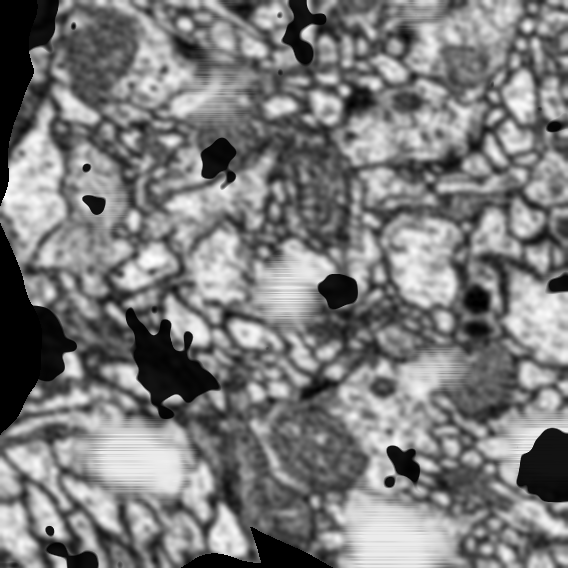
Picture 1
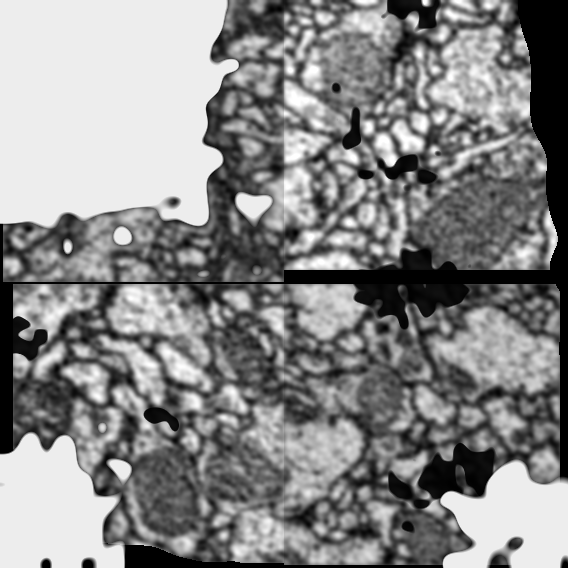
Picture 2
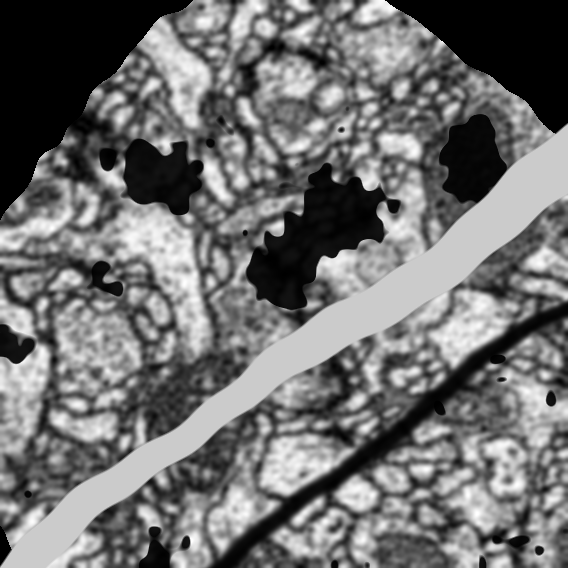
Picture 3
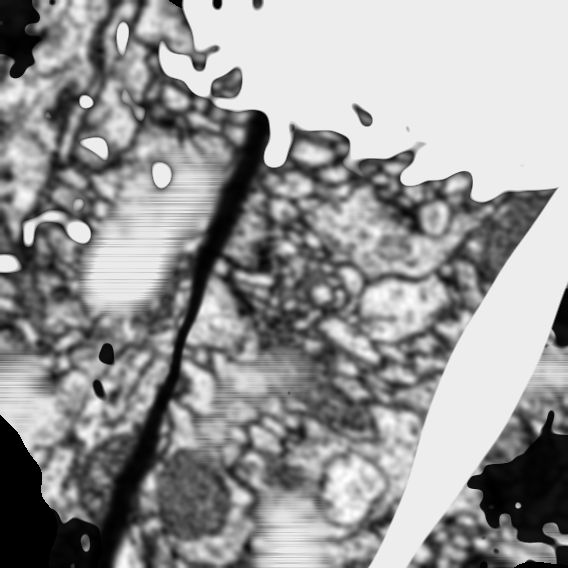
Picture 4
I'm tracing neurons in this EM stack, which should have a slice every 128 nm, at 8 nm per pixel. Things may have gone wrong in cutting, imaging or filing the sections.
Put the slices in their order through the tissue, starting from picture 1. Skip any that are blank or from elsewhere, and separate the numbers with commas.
1, 2, 4, 3

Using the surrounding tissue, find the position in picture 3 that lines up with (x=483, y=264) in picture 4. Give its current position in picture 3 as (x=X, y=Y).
(x=453, y=210)

